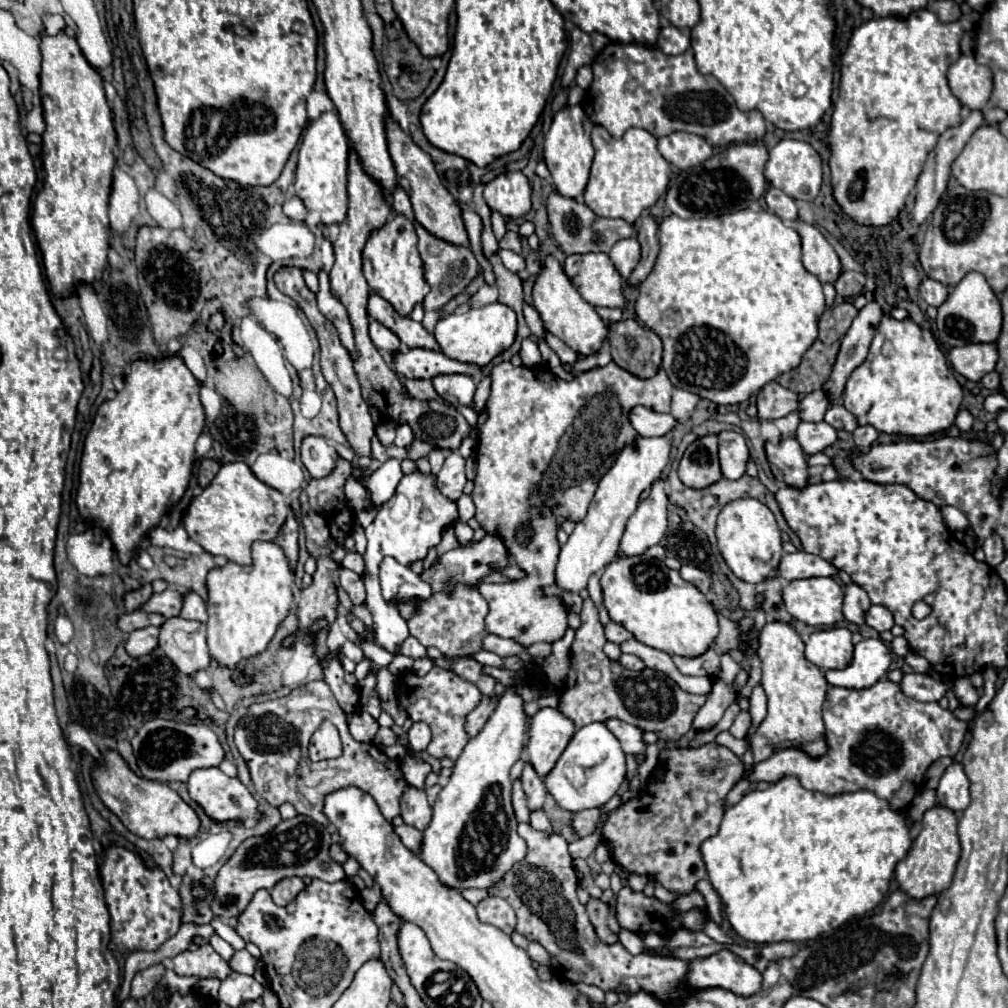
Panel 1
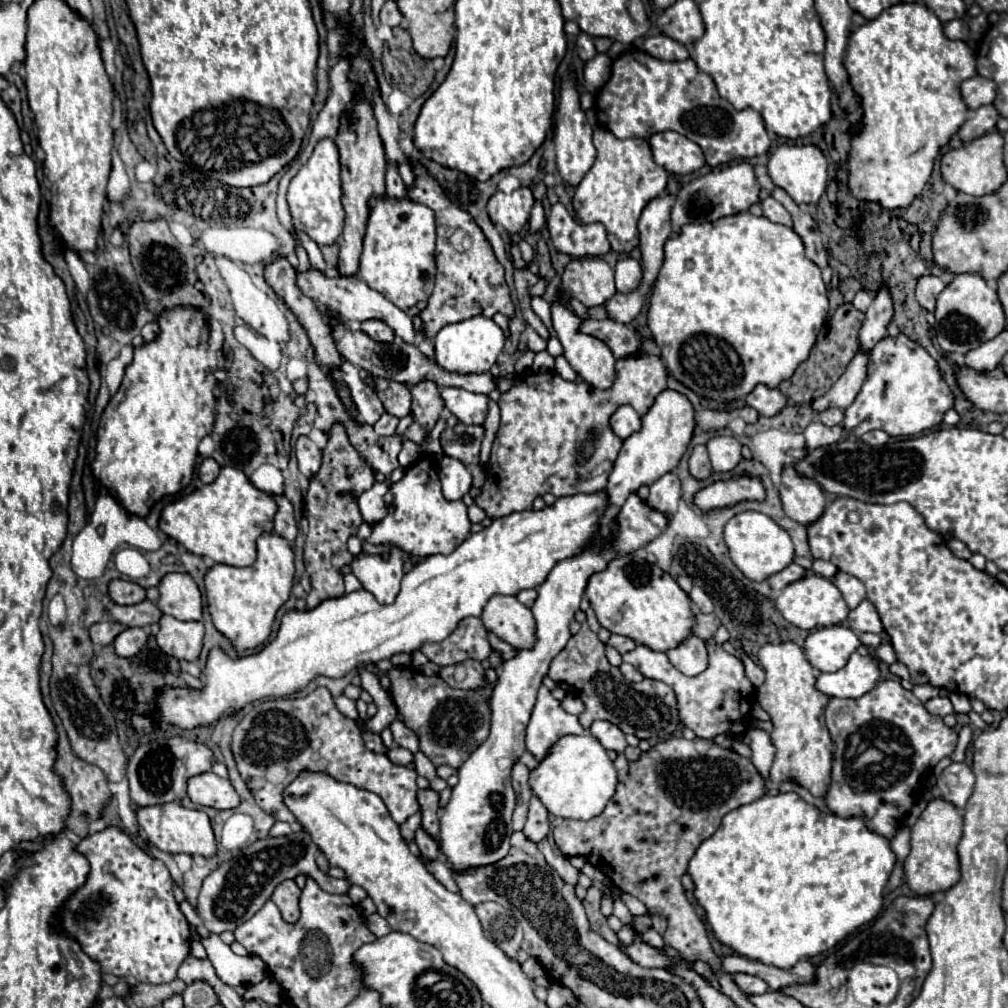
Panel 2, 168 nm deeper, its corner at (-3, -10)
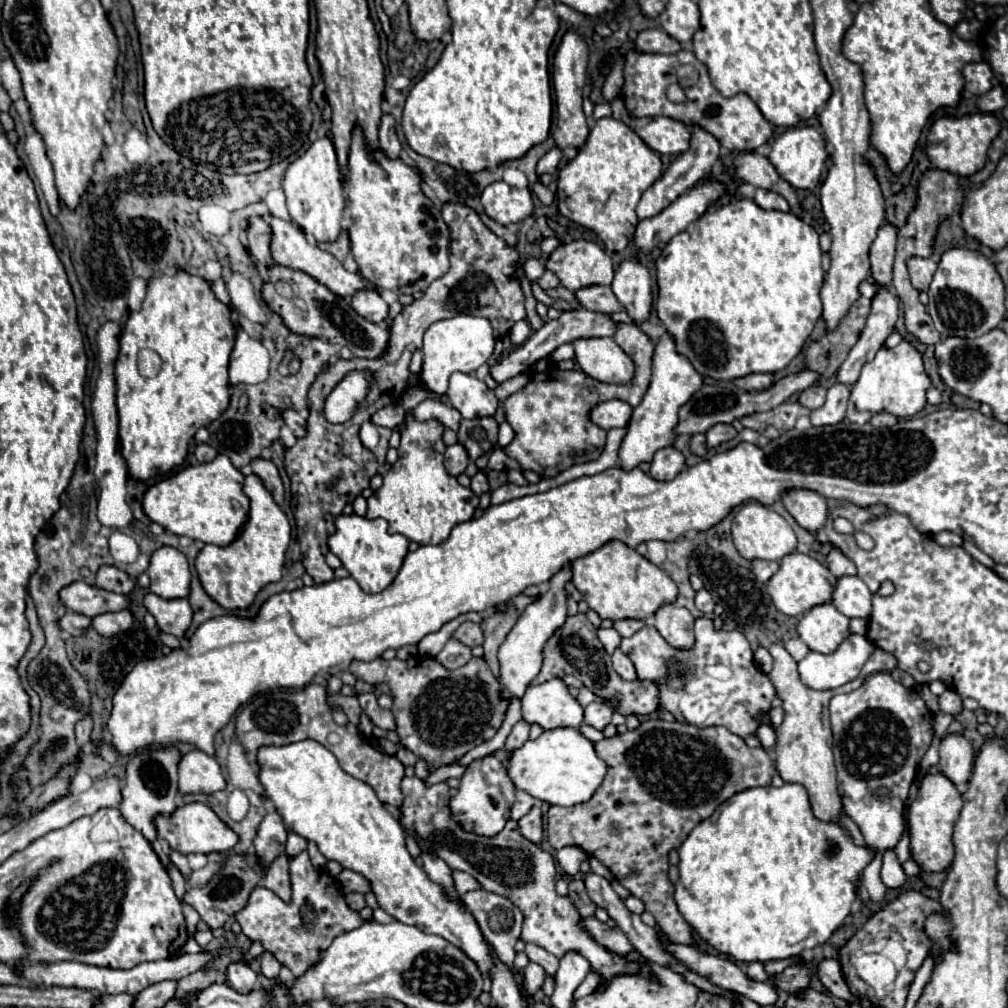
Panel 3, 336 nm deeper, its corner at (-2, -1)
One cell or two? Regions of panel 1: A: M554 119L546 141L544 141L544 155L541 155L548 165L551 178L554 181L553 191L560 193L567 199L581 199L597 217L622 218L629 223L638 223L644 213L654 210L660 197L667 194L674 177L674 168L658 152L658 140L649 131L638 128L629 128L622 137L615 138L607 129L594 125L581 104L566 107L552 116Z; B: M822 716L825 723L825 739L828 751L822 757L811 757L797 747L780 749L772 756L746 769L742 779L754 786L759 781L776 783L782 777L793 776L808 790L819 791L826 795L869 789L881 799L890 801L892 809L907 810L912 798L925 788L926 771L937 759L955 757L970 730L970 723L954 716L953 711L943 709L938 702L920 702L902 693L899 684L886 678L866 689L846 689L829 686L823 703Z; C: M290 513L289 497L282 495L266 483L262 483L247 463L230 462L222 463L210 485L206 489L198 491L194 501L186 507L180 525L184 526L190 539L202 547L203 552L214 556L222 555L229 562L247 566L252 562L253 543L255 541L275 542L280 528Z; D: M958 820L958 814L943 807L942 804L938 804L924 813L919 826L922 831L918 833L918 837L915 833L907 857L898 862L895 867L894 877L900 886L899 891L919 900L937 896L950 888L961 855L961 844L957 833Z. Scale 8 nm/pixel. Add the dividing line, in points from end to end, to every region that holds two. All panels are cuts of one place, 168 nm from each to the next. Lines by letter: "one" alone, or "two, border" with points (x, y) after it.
A: two, border (595, 126), (590, 133), (594, 154), (587, 185), (581, 199)
B: one
C: one
D: one

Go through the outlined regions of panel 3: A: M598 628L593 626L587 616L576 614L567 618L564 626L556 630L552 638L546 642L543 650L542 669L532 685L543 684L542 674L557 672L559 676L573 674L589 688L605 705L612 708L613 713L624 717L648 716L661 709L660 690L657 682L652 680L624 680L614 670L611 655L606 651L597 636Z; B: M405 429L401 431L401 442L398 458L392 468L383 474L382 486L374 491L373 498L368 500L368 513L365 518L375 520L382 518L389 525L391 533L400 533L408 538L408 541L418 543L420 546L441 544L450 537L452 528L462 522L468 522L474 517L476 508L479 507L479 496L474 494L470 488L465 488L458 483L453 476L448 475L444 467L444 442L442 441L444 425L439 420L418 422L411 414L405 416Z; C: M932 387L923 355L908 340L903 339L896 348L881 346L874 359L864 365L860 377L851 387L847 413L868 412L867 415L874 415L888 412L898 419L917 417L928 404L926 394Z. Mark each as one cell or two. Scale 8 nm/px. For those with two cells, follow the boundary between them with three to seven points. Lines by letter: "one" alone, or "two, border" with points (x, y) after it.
A: one
B: one
C: one

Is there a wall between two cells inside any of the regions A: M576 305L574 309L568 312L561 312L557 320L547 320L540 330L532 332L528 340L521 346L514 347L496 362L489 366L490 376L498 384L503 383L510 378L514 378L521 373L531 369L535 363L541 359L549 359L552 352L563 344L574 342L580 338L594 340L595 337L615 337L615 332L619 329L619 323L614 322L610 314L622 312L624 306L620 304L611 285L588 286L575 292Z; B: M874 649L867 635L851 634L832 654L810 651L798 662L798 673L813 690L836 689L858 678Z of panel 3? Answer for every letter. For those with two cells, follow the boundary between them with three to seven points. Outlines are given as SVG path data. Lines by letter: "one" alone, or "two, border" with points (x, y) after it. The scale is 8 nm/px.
A: two, border (577, 305), (593, 310), (609, 315)
B: one

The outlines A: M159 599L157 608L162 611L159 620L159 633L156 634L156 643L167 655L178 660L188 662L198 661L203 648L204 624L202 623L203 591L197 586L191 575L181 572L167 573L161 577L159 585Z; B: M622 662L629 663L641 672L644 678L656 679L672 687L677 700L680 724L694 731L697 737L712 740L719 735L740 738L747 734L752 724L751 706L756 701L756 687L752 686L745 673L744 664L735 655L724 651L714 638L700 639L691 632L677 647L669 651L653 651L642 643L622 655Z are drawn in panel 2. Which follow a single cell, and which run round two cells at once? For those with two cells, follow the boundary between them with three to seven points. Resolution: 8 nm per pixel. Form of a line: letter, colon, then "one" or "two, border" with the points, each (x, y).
A: two, border (162, 614), (170, 614), (180, 620), (199, 621)
B: two, border (707, 640), (704, 643), (707, 665), (693, 676), (677, 669), (666, 657), (666, 652)

